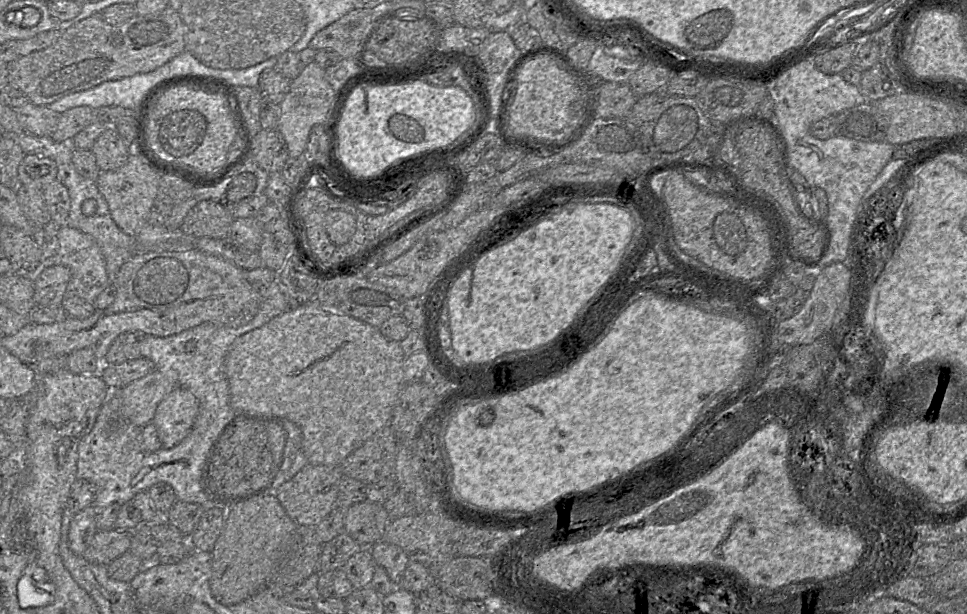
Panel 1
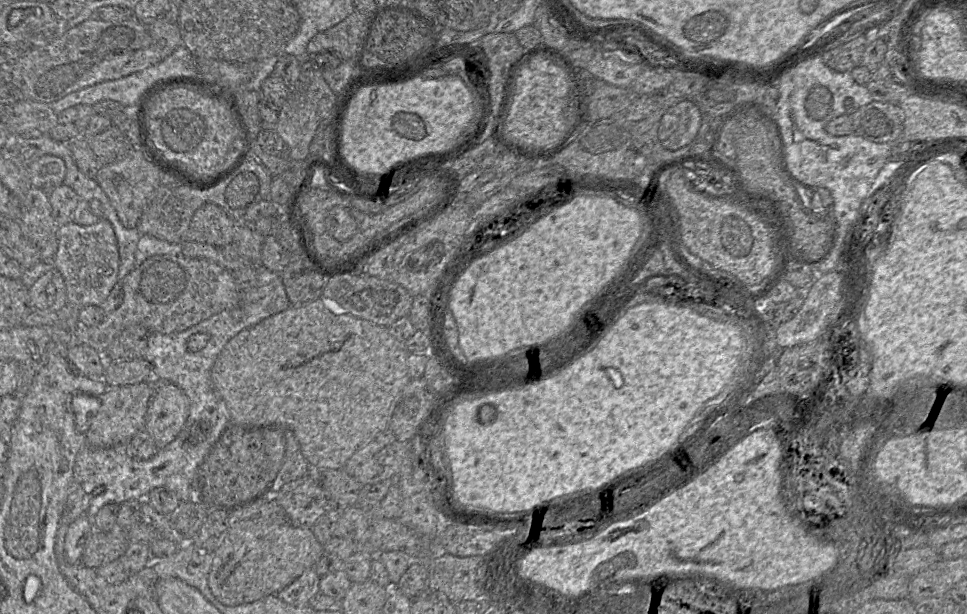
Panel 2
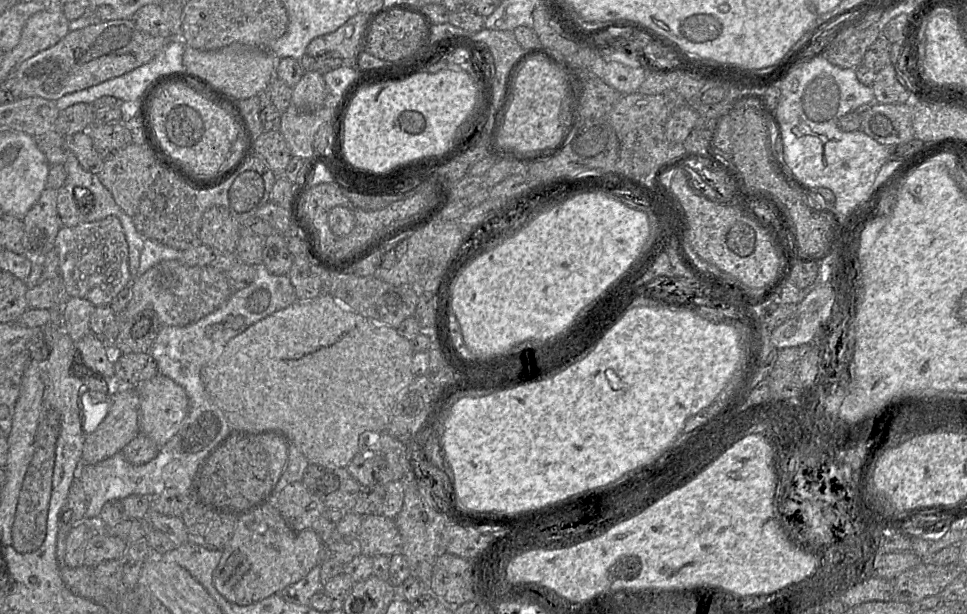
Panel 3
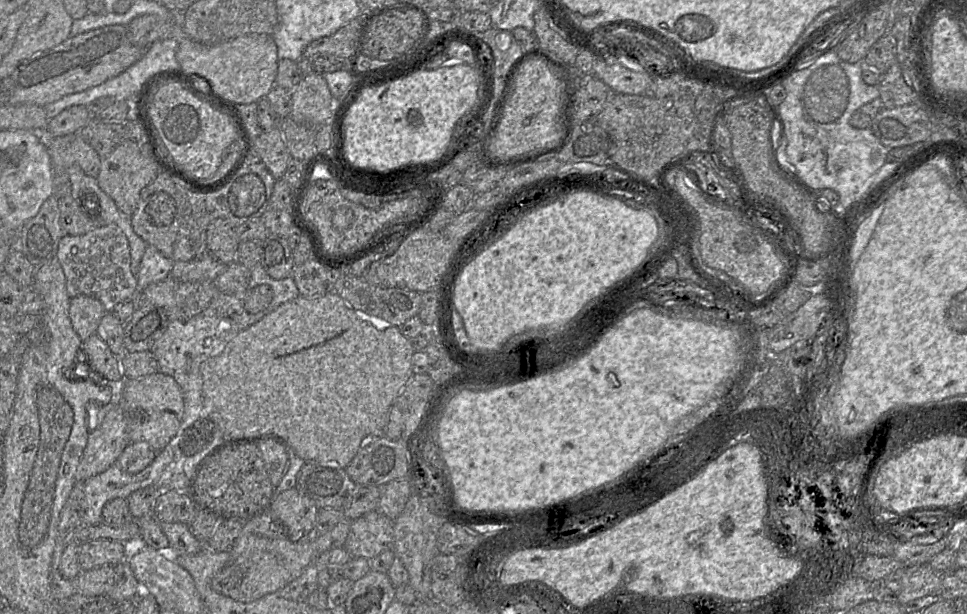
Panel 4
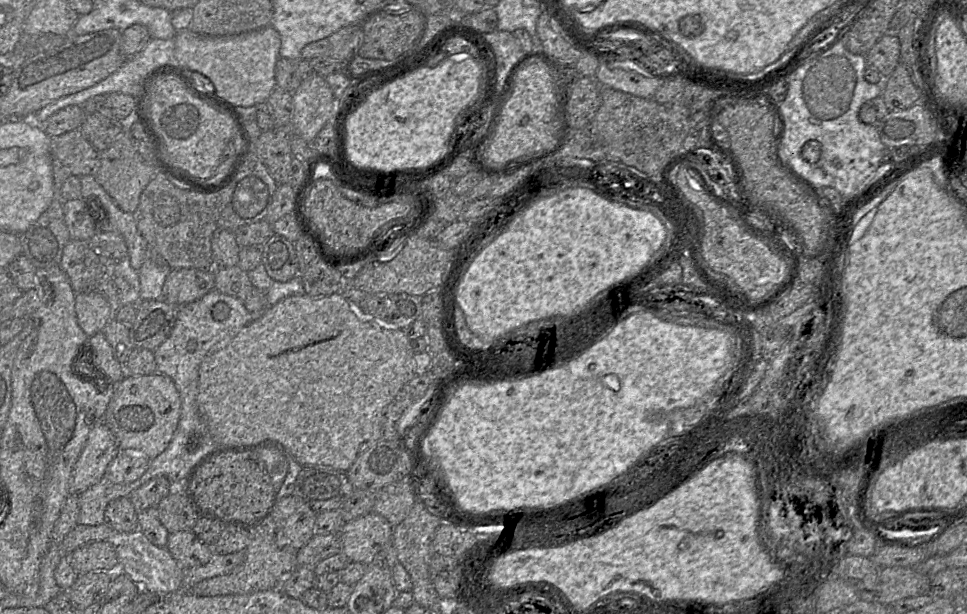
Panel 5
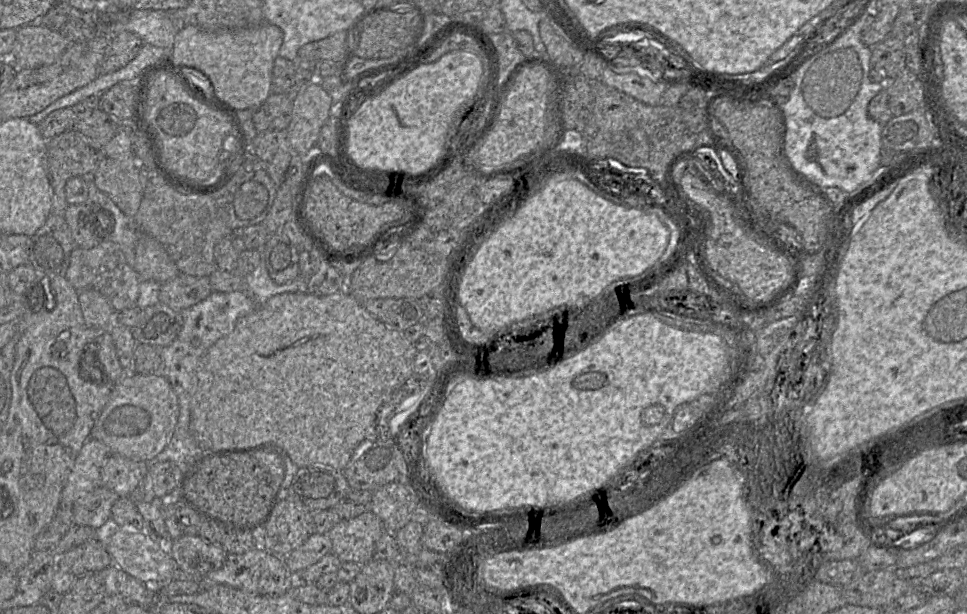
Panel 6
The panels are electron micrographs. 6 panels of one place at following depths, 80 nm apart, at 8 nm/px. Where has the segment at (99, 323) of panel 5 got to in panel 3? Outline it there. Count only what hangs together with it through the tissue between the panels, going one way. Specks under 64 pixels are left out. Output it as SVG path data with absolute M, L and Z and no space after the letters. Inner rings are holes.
M69 297L63 305L64 328L74 343L90 332L90 316L96 308L89 300Z

